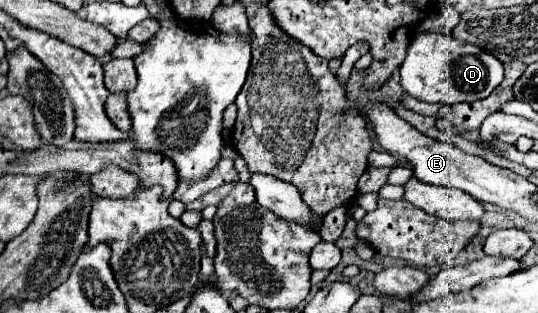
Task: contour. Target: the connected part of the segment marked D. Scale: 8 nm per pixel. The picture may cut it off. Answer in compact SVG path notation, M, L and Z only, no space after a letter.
M419 32L409 44L399 72L401 86L407 94L421 102L443 102L447 106L483 100L503 82L503 64L493 54L459 42L445 32Z

